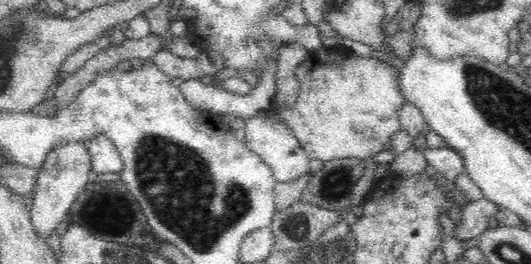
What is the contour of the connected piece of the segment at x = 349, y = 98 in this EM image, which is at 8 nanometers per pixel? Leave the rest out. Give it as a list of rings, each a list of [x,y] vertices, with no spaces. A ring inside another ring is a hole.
[[[343,44],[321,46],[309,50],[303,63],[295,70],[301,84],[297,101],[290,106],[279,106],[274,102],[269,110],[277,112],[288,130],[301,142],[309,159],[333,161],[333,159],[372,158],[390,146],[392,135],[401,129],[399,112],[405,97],[400,89],[400,72],[397,67],[376,58],[356,56]]]

